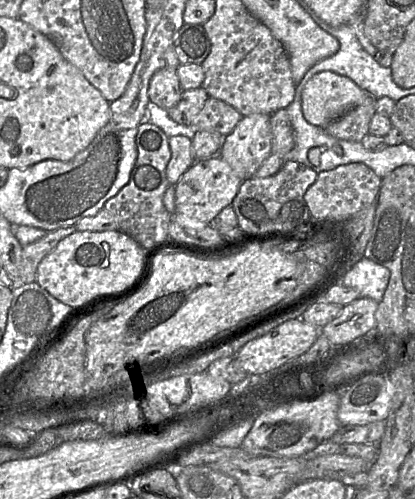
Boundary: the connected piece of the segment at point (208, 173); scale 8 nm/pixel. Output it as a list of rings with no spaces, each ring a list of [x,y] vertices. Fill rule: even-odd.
[[[219,155],[195,161],[175,185],[175,212],[204,223],[212,223],[222,209],[231,206],[242,181],[230,165]]]

